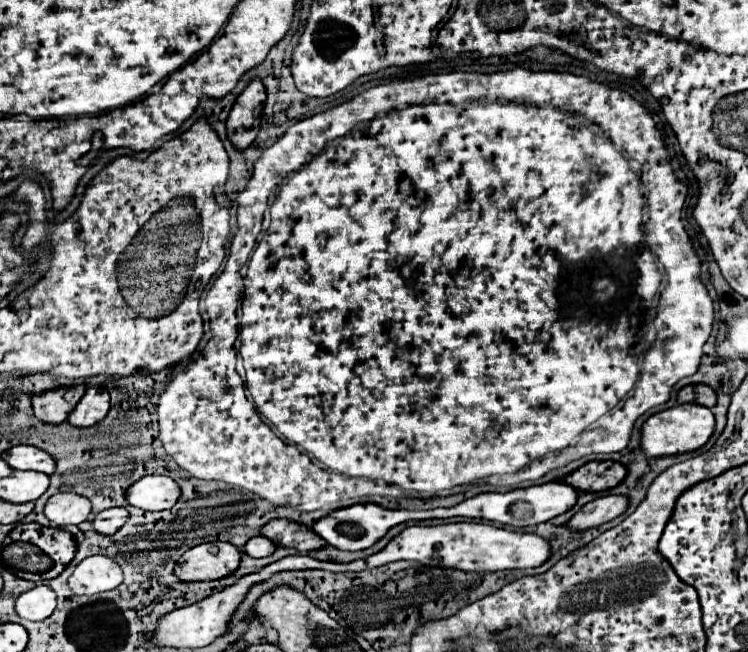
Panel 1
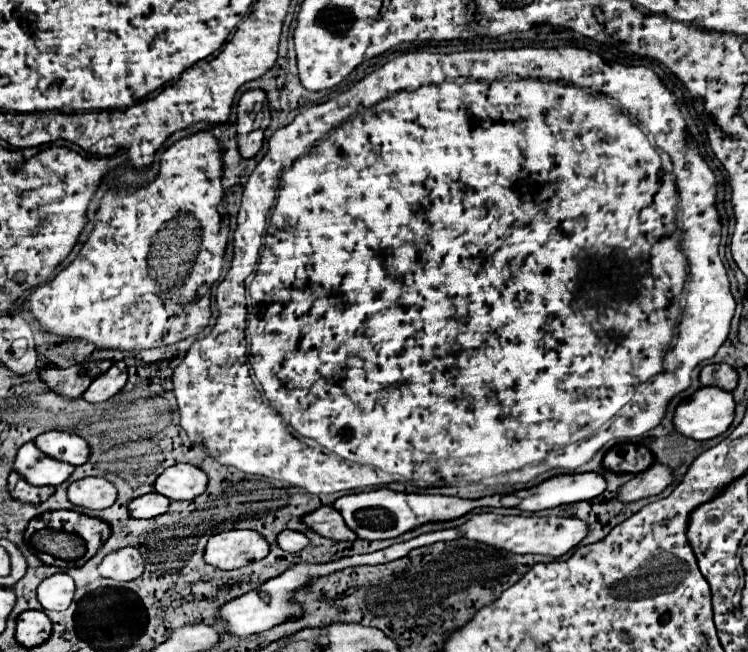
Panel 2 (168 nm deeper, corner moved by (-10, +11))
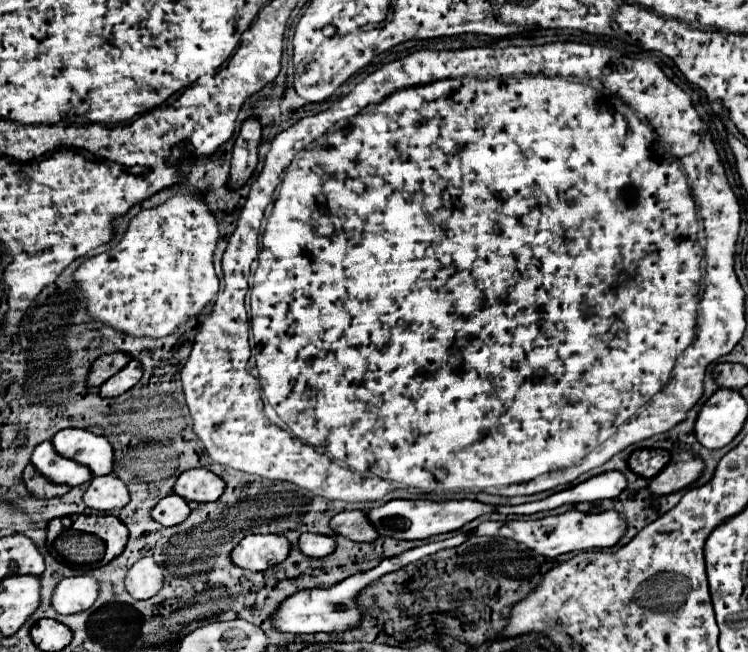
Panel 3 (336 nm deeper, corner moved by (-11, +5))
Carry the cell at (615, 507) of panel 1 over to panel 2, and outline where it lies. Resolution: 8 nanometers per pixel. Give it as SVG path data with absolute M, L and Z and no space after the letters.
M654 464L646 472L636 474L628 484L624 484L618 492L618 500L622 502L634 502L640 498L656 496L664 488L668 488L674 482L674 472L670 466Z

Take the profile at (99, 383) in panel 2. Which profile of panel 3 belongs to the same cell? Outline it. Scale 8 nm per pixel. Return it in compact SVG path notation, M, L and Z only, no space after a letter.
M131 360L121 372L117 372L115 376L111 376L107 382L101 384L99 388L99 396L101 398L115 398L115 396L121 396L123 392L127 392L129 388L133 388L139 378L141 378L143 370L141 370L141 364L137 360Z

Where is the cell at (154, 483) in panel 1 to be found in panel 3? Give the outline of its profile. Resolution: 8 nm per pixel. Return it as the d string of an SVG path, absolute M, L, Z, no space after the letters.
M195 468L195 470L187 470L183 472L175 486L173 486L173 494L181 496L187 502L213 502L223 494L225 482L205 470L205 468Z

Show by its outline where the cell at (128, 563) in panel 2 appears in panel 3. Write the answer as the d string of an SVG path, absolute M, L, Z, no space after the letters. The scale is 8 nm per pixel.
M141 558L127 570L125 590L137 600L151 598L153 594L157 594L161 586L163 586L163 572L153 558Z

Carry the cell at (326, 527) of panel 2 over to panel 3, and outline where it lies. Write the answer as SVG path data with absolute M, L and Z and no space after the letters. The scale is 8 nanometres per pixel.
M363 510L339 512L331 518L329 526L335 534L349 538L353 542L373 542L377 538L377 532L369 526Z

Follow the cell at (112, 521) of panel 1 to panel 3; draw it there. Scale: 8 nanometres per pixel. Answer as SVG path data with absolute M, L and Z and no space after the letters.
M169 494L157 502L157 506L151 510L151 518L161 526L175 526L181 524L189 516L189 512L191 510L183 498Z

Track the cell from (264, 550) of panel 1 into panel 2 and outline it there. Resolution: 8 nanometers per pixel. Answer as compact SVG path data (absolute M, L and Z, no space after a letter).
M284 530L284 532L278 536L278 544L280 544L280 548L286 550L286 552L300 552L300 550L304 550L304 548L310 544L310 540L308 540L308 536L302 534L302 532Z

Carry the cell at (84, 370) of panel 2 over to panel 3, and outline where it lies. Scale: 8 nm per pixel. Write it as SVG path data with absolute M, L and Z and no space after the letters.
M113 352L113 354L103 354L99 356L93 364L91 364L91 370L87 374L87 386L89 388L97 388L101 386L107 378L111 378L113 374L117 374L121 368L127 366L131 358L123 352Z

